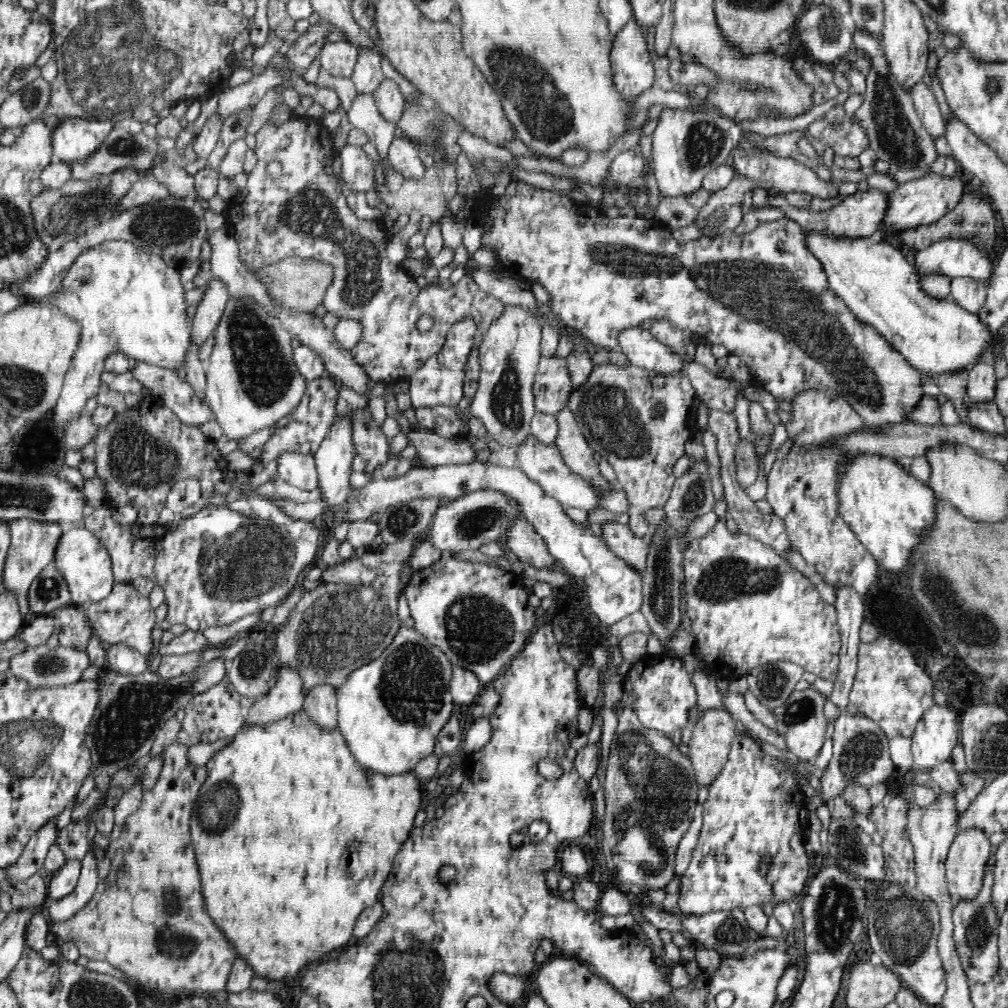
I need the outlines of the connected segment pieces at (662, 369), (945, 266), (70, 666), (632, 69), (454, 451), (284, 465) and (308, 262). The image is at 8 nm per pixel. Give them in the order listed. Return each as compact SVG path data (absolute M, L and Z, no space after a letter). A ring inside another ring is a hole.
M640 325L620 332L617 349L624 353L632 366L658 373L680 373L686 367L673 347L661 343L650 329Z
M949 238L937 240L918 250L915 265L923 277L930 273L940 273L950 278L970 277L988 281L994 270L995 257L980 251L978 245L968 239Z
M47 644L26 648L24 652L10 658L8 669L19 679L26 679L33 687L61 687L80 681L82 672L89 666L88 653L71 647L56 646L49 648Z
M634 16L614 35L610 53L614 85L621 94L626 96L640 96L655 82L654 66L644 36L644 30Z
M401 410L394 416L398 420L402 433L407 433L408 444L415 446L417 456L423 466L472 464L478 458L479 451L469 442L458 443L424 430L421 426L412 428Z
M284 452L276 460L276 474L288 483L303 489L316 490L318 471L313 454L302 452Z
M290 257L270 266L264 266L257 271L254 269L248 271L266 285L266 289L270 291L270 297L276 303L282 303L284 307L302 311L302 313L312 313L316 306L322 303L328 286L333 282L334 274L333 266L330 263L299 257Z

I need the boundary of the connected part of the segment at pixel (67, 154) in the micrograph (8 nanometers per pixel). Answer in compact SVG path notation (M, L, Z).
M70 119L53 132L51 163L78 163L92 157L113 131L113 122Z

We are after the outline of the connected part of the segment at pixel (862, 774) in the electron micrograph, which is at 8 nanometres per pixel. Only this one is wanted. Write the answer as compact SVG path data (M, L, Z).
M846 712L835 720L832 752L821 776L820 794L824 803L834 796L841 796L847 784L862 785L869 789L872 785L886 781L896 770L889 753L889 738L876 722L863 713L852 715Z

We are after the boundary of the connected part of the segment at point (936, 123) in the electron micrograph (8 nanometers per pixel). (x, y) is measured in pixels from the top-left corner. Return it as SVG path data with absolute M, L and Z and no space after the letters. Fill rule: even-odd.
M920 82L913 90L911 98L916 113L930 137L933 140L945 137L946 123L942 118L942 112L940 112L937 99L932 90L927 88L923 82Z

